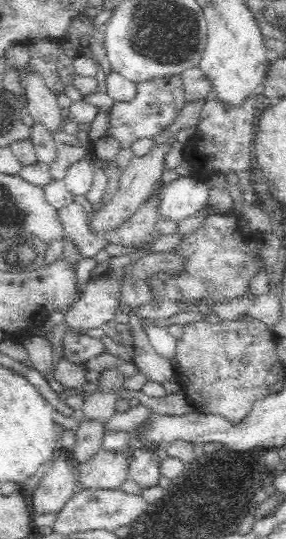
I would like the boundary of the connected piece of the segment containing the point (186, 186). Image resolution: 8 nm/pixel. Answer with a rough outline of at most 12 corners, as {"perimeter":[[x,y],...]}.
{"perimeter":[[191,174],[163,185],[161,218],[192,217],[209,200]]}

